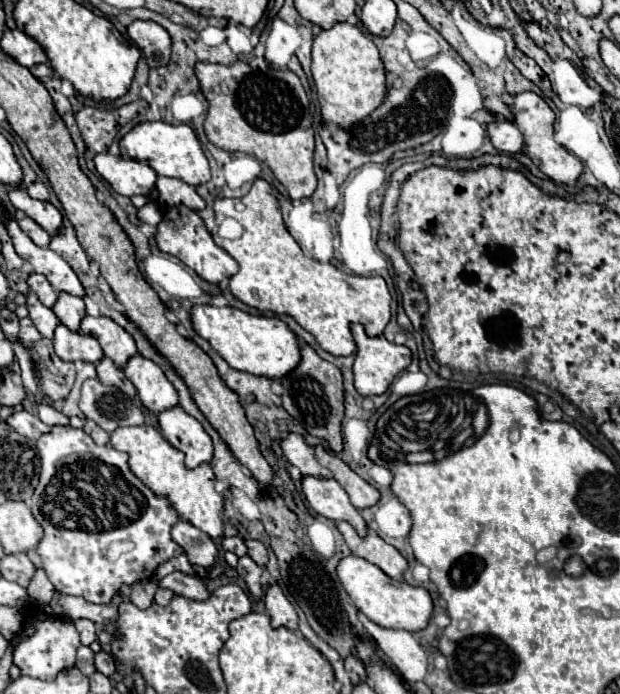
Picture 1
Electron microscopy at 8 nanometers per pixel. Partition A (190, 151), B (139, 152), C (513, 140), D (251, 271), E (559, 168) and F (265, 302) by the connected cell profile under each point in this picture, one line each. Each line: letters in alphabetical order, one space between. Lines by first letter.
A B
C
D F
E

